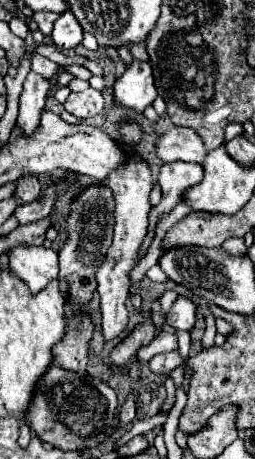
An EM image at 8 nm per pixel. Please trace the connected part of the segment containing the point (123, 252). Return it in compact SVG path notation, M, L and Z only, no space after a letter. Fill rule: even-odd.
M131 156L127 166L115 170L115 174L111 174L111 178L107 180L107 186L113 190L115 194L115 236L113 236L113 244L107 252L107 258L103 262L103 266L97 270L97 282L99 282L99 296L101 296L101 322L103 322L103 334L105 340L113 340L115 336L119 336L123 332L123 328L127 326L127 296L129 296L129 288L131 288L131 270L137 266L139 262L139 252L141 252L141 244L147 238L147 228L149 228L149 212L151 212L151 202L149 202L149 194L153 188L153 178L151 178L151 170L147 166L147 162L143 162L137 156Z

